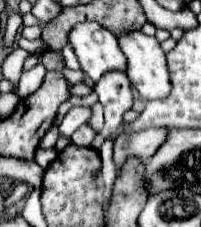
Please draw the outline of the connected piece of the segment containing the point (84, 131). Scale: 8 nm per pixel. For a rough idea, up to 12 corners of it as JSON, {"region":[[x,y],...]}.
{"region":[[82,125],[71,136],[77,146],[91,147],[95,132]]}

